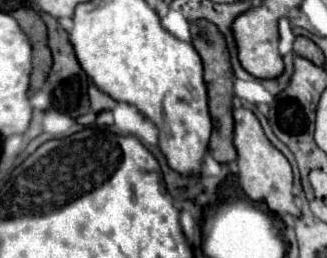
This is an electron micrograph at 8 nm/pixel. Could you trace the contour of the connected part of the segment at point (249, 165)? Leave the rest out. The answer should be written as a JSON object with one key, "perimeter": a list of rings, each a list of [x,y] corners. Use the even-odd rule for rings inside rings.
{"perimeter":[[[233,107],[233,119],[235,119],[235,129],[233,129],[233,145],[237,149],[237,177],[239,185],[245,191],[245,195],[253,201],[265,201],[271,211],[279,215],[295,215],[299,217],[299,209],[293,203],[293,173],[291,165],[285,159],[281,151],[277,151],[269,139],[265,137],[257,117],[245,109],[245,107]]]}

